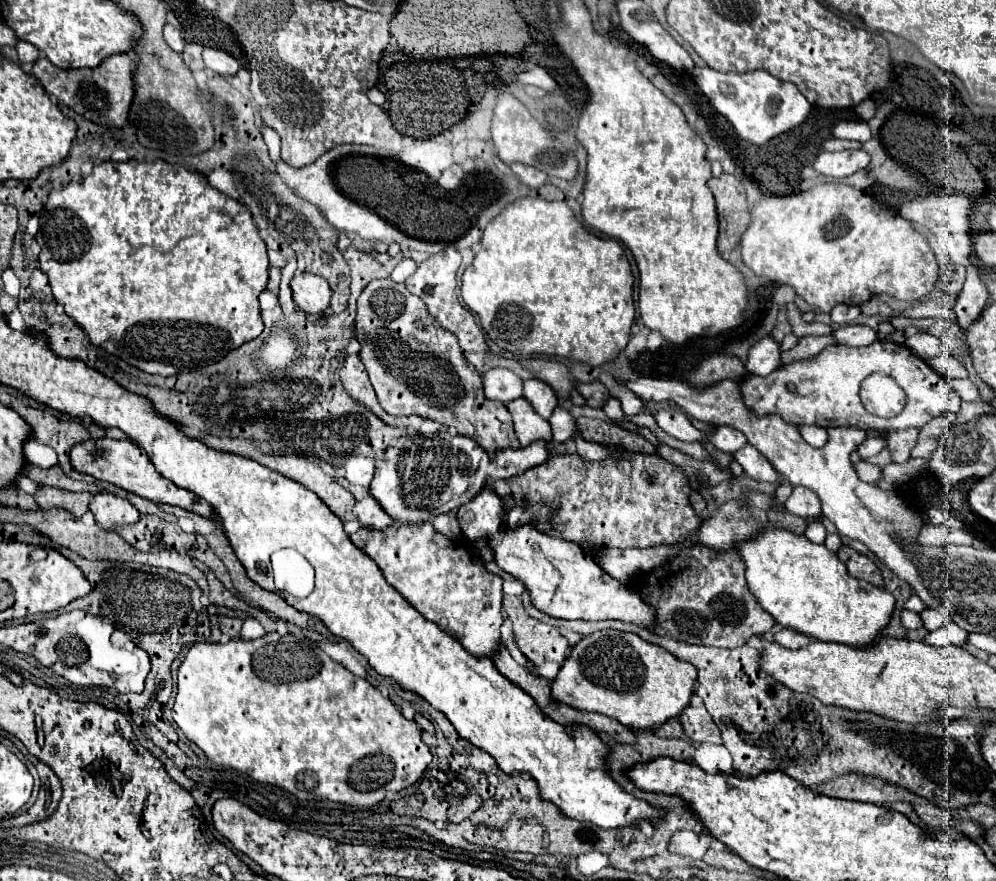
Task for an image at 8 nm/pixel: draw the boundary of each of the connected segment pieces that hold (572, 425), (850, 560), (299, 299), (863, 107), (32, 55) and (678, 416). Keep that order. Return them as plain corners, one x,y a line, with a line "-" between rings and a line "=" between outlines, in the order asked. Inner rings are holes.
556,408
552,418
550,418
550,426
552,426
552,434
556,442
566,442
572,438
574,430
576,430
576,422
572,418
570,412
566,412
564,408
=
842,546
836,556
840,558
842,564
846,564
848,568
848,574
858,578
858,580
866,580
870,584
876,584
876,586
884,586
884,578
882,578
882,572
878,570
878,566
864,554
858,554
856,550
848,548
848,546
=
296,274
290,280
290,288
296,306
300,306
308,316
322,316
330,304
332,290
320,274
=
866,100
866,102
862,102
860,106
856,106
854,109
856,114
860,116
862,122
868,122
870,118
874,118
876,113
876,103
872,102
872,100
=
22,40
16,44
16,52
18,52
20,62
36,62
36,58
40,56
40,50
36,50
36,46
=
660,410
660,412
652,412
652,416
668,436
674,436
682,442
704,442
706,438
706,432
696,430
684,412

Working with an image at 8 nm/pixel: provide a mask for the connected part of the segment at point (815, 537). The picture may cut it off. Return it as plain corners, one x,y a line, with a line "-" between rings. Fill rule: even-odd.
812,522
812,524
806,528
804,536
806,536
810,542
814,542
814,544
822,544
824,538
826,538
826,528
824,528
820,522

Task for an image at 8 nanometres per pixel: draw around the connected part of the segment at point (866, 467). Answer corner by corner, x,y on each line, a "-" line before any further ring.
858,462
854,464
854,470
858,474
858,478
862,482
868,482
868,484
874,484
878,478
880,478
880,468
874,466
874,464
868,464
868,462

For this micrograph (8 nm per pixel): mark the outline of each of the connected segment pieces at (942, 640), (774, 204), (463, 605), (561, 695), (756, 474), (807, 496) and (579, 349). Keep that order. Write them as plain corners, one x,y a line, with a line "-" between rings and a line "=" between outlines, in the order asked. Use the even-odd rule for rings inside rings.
952,620
936,630
936,632
930,632
926,636
926,642
928,644
934,644
934,646
946,646
946,644
958,644
958,646
964,646
968,642
968,632
962,630
958,624
954,624
=
830,182
794,196
762,196
750,212
752,222
740,238
744,264
758,276
792,286
800,298
822,312
830,312
836,304
860,306
878,294
914,302
926,296
938,280
938,262
926,238
896,210
878,204
852,186
=
396,522
388,530
360,528
350,540
376,562
386,582
394,586
414,610
454,636
472,656
492,658
492,654
496,654
496,646
502,642
502,578
488,572
480,558
472,560
460,542
446,538
430,522
=
608,628
596,630
572,646
570,656
564,660
558,676
552,682
552,698
582,712
598,712
610,716
630,730
654,730
662,726
668,718
676,718
688,706
694,692
694,682
696,668
692,664
674,658
664,648
642,640
638,634
=
746,444
744,448
734,452
734,458
752,478
762,480
762,482
778,482
778,472
754,446
=
796,486
790,498
784,504
790,514
796,516
818,516
820,514
820,500
816,494
804,486
=
542,198
516,200
514,204
506,206
506,210
488,224
488,228
484,230
480,246
482,248
476,254
472,266
468,266
464,276
462,276
460,292
462,292
464,304
472,312
478,314
482,330
502,350
512,352
516,356
560,356
560,358
568,358
568,360
580,360
580,362
590,364
590,366
602,366
606,362
612,362
626,348
626,344
630,340
630,328
632,328
632,322
636,318
636,308
634,308
634,300
632,300
634,276
632,276
630,262
626,258
626,252
616,240
610,240
610,238
602,240
602,238
590,234
564,202
548,202
548,200
542,200

